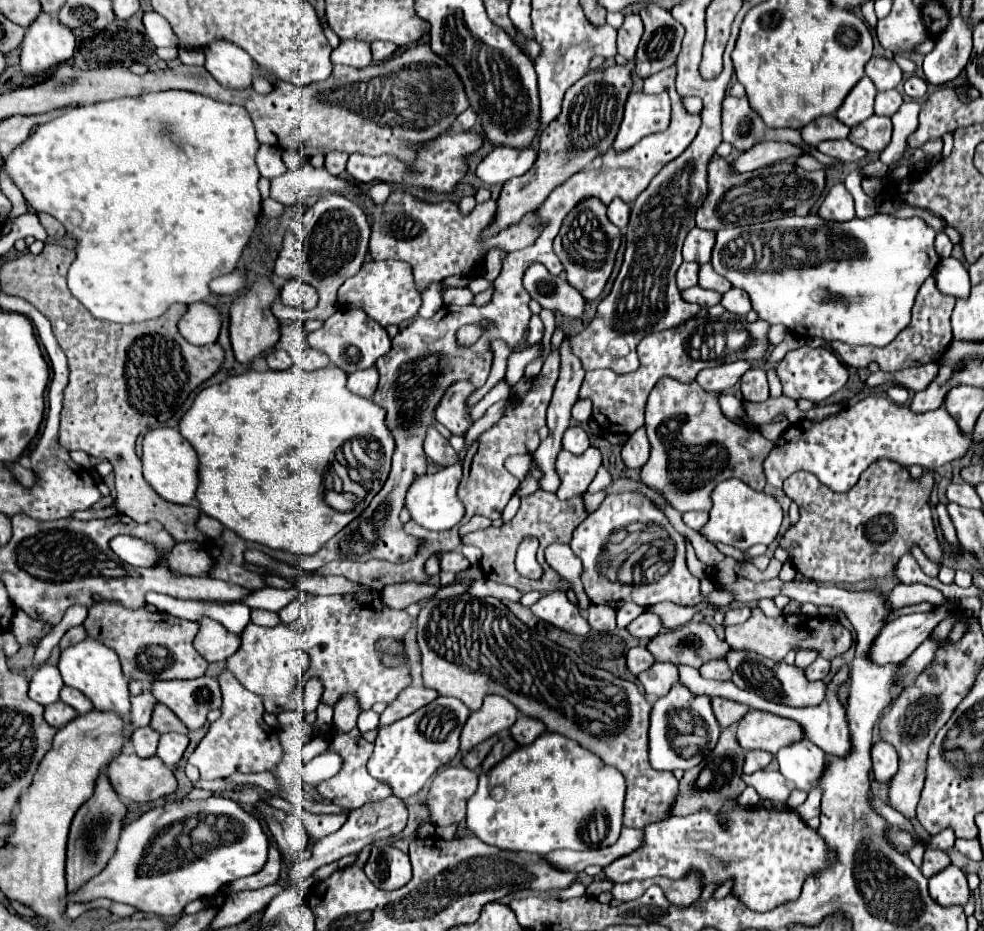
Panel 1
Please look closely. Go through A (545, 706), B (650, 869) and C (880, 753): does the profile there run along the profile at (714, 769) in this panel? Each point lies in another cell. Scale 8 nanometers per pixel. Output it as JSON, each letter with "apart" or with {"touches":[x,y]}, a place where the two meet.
{"A":{"touches":[674,798]},"B":{"touches":[705,809]},"C":"apart"}

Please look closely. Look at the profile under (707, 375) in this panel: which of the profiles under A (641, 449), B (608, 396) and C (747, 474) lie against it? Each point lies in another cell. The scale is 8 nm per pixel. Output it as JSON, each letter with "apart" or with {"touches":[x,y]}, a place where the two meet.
{"A":"apart","B":{"touches":[723,363]},"C":{"touches":[704,389]}}

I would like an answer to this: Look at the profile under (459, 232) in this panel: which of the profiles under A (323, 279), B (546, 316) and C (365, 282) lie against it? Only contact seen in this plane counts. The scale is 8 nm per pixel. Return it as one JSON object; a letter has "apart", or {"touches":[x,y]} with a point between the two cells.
{"A":{"touches":[369,237]},"B":"apart","C":{"touches":[404,262]}}

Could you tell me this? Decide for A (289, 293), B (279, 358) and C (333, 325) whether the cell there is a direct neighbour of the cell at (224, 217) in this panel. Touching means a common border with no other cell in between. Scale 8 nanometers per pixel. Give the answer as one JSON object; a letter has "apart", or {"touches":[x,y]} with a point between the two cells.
{"A":"apart","B":"apart","C":"apart"}

